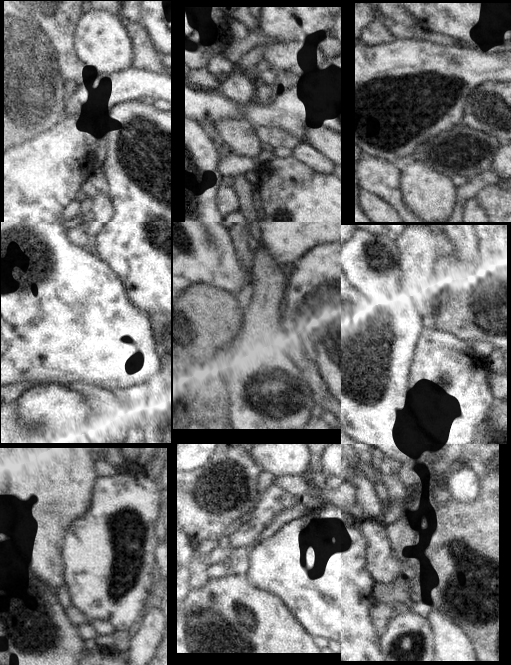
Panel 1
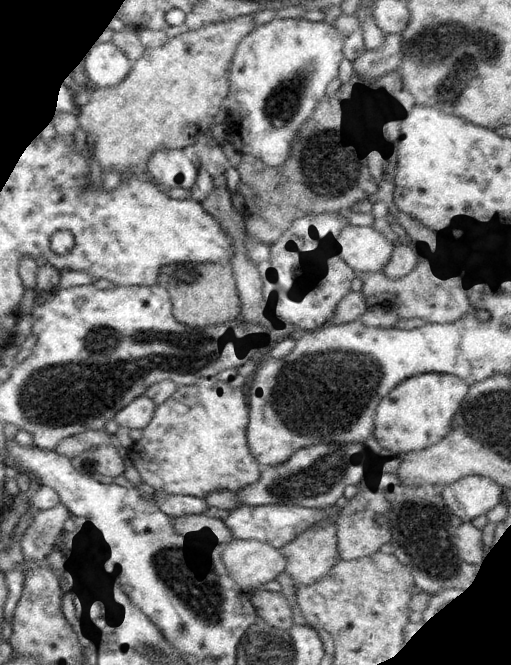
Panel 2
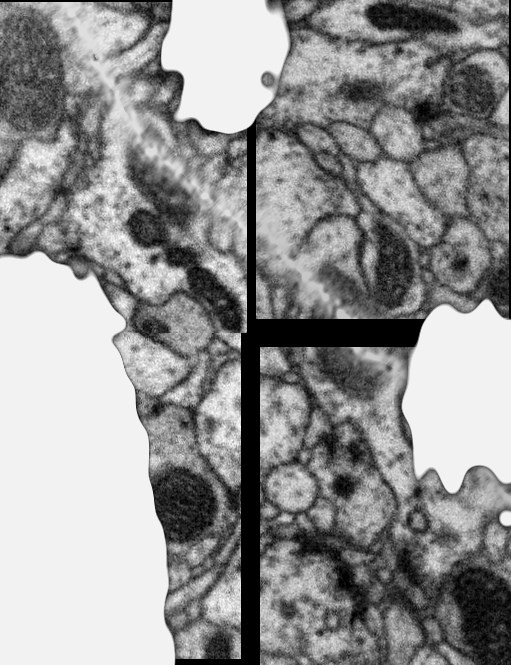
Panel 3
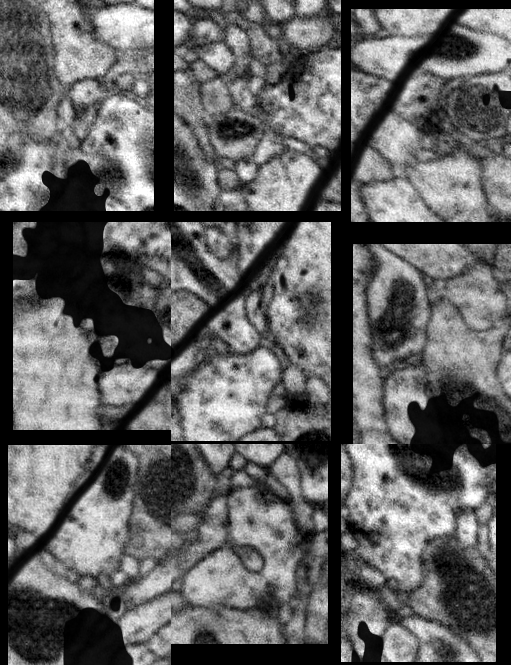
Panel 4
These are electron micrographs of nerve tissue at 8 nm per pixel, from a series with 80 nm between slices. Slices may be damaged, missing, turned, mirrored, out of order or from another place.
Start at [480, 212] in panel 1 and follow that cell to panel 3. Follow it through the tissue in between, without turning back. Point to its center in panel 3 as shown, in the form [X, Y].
[458, 263]

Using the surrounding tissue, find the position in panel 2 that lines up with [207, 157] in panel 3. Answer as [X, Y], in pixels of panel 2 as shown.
[112, 437]

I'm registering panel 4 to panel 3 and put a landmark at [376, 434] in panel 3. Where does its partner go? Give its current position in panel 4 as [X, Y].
[367, 427]

